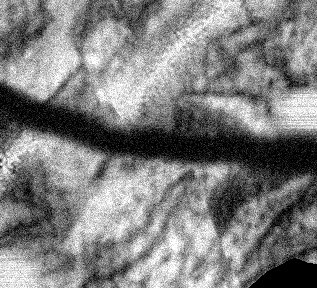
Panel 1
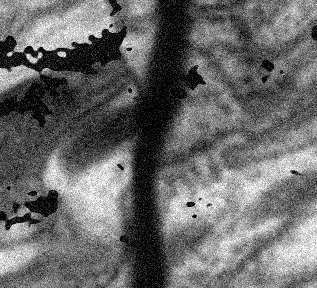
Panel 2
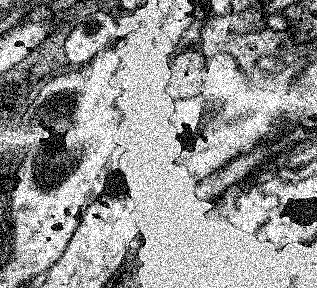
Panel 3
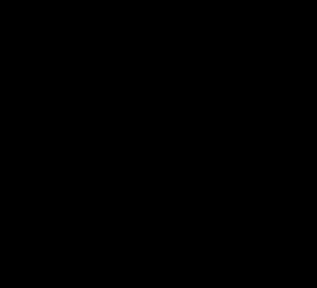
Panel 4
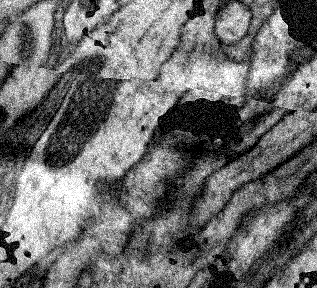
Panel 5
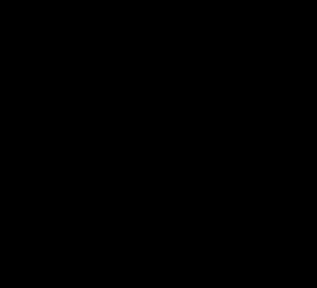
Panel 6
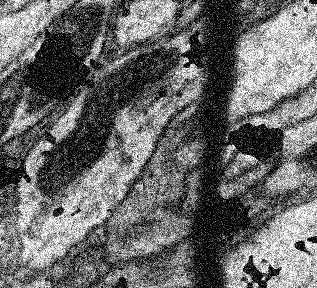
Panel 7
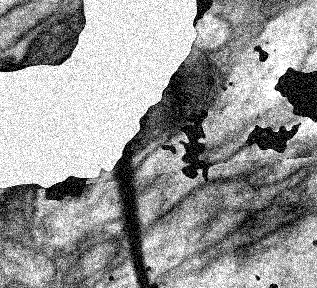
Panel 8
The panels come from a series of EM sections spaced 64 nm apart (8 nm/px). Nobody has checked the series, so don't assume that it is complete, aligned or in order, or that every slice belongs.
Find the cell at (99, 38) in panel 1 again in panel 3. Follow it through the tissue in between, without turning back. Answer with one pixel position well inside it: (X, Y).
(99, 30)

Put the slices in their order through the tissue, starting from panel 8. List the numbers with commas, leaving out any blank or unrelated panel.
8, 7, 5, 3, 2, 1

